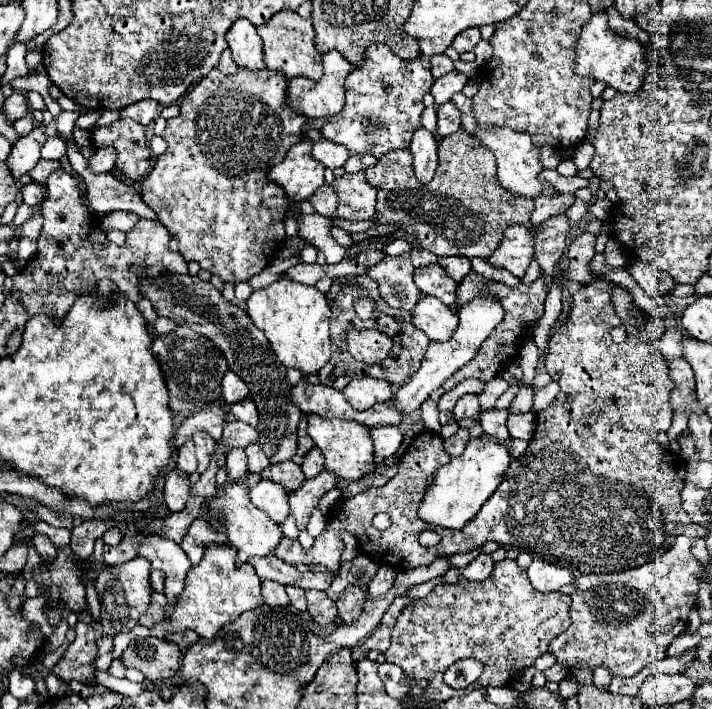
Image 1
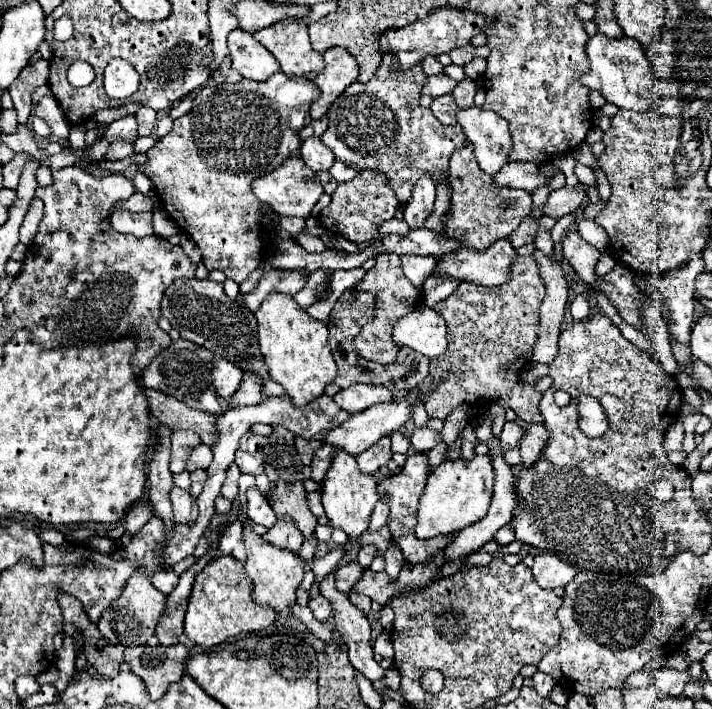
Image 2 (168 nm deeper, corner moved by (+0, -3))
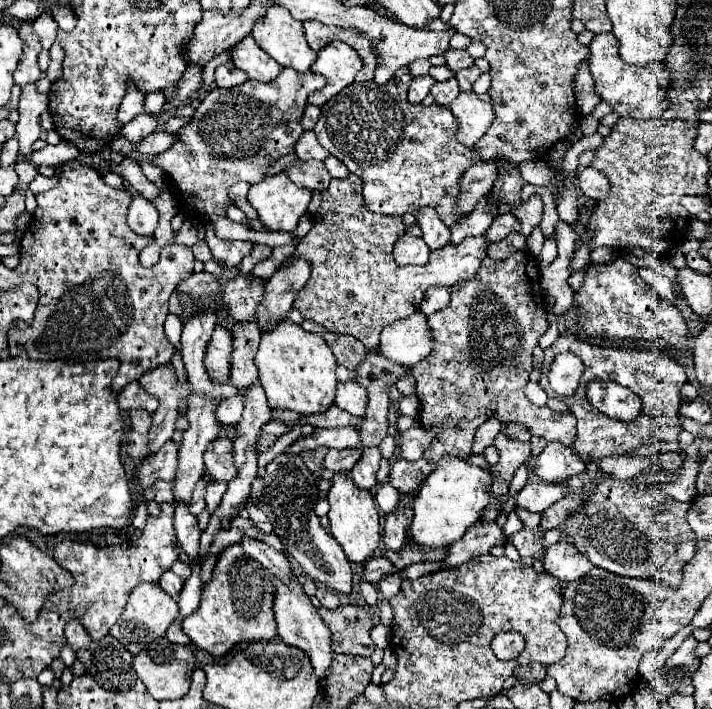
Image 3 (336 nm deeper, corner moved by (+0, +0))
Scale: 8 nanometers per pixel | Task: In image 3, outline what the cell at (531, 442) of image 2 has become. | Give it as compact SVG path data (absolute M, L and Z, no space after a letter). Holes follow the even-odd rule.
M555 440L549 442L539 456L533 458L533 472L545 482L559 482L567 476L585 472L585 464L573 448Z

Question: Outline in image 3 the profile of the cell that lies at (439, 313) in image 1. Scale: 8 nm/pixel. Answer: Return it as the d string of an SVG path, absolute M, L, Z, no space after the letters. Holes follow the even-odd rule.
M421 310L403 320L395 320L381 332L379 352L403 366L415 366L431 354L431 348L431 328L427 326L427 316Z

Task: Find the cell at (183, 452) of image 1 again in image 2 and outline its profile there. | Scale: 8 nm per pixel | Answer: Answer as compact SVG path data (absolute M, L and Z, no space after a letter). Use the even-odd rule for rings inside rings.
M205 443L197 445L187 461L187 471L195 471L195 469L207 469L213 461L213 451L211 447L207 447Z

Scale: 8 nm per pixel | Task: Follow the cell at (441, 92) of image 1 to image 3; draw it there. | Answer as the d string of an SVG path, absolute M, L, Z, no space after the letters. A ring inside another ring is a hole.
M427 74L427 76L419 76L419 78L413 78L413 80L411 80L411 86L409 86L409 94L407 94L409 102L419 104L419 102L429 94L429 90L431 90L431 86L433 86L435 82L437 82L437 80L431 78L429 74Z

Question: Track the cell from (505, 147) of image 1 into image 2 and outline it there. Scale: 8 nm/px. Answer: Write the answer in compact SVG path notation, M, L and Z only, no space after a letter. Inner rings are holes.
M469 107L457 111L457 123L473 145L473 155L485 173L495 175L509 163L511 135L503 117L481 107Z

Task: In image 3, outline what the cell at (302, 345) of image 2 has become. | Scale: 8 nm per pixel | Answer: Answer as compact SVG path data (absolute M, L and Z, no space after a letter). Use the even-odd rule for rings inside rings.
M283 318L269 330L261 332L255 364L259 368L259 380L267 392L271 408L287 408L299 414L317 414L325 412L335 400L337 362L331 348L319 334L305 332L289 318Z

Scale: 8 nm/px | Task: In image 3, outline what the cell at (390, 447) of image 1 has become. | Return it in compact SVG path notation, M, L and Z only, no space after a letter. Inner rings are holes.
M363 446L361 448L361 458L353 466L353 470L349 472L351 478L355 478L355 484L359 484L359 488L371 490L377 486L379 462L381 462L379 446Z

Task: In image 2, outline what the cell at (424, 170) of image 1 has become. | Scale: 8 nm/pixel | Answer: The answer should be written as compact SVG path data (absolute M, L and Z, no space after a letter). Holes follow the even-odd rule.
M423 175L413 189L411 203L407 203L403 209L405 221L409 223L411 229L423 229L423 223L433 213L433 203L435 203L435 183L429 175Z

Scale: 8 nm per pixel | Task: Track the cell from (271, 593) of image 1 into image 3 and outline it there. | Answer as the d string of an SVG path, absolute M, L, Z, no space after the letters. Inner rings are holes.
M339 606L335 610L319 608L319 616L331 630L331 648L333 652L369 656L375 646L369 638L373 620L367 610L359 606Z

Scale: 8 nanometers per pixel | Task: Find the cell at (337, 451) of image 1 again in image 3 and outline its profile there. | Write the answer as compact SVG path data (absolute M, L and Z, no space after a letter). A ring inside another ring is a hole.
M337 472L333 478L331 478L331 490L327 494L327 500L329 500L329 528L331 528L331 534L333 538L341 544L341 548L345 550L347 558L351 562L365 562L379 546L379 530L381 530L381 524L379 524L379 512L377 512L377 506L375 506L375 500L371 496L369 490L363 490L359 488L353 478L347 474L347 472Z

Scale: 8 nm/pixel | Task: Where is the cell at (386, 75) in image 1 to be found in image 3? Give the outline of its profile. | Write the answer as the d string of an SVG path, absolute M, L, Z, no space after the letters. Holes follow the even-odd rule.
M401 68L387 84L381 86L373 80L367 84L349 84L321 106L321 118L317 120L313 132L317 134L317 140L323 148L327 148L349 168L349 172L357 174L363 180L363 196L371 212L401 216L405 212L417 214L421 206L435 206L443 224L451 226L455 224L461 176L469 166L479 162L479 154L457 140L459 124L455 122L451 110L439 106L425 108L423 104L411 104L407 100L411 78L413 76L409 68Z

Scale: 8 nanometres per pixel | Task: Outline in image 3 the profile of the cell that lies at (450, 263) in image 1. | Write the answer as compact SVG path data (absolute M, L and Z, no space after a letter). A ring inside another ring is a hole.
M431 286L425 292L425 298L421 302L421 310L429 316L433 312L439 312L449 304L449 288L447 286Z

